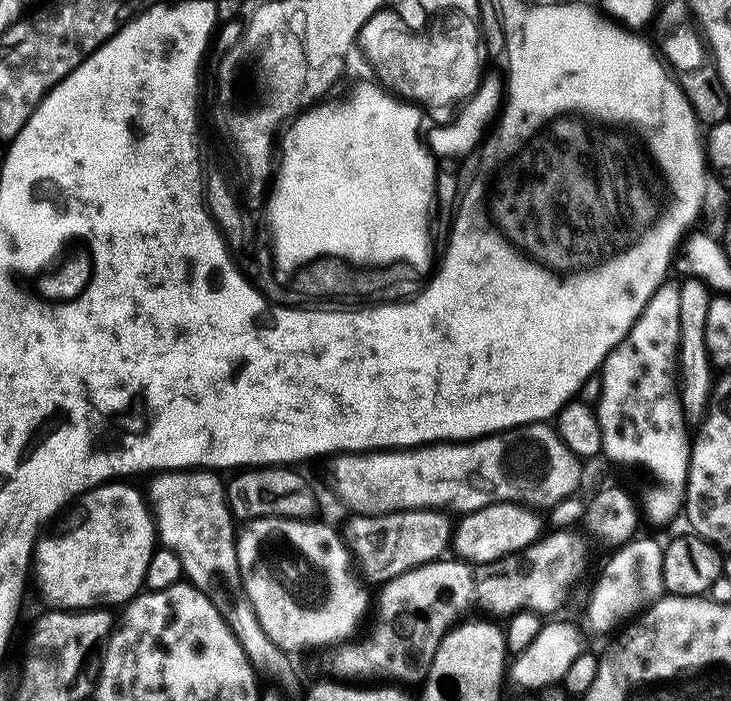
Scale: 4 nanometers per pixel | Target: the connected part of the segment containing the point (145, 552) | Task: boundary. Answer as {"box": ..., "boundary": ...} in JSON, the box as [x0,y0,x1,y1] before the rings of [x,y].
{"box":[32,482,158,610],"boundary":[[[109,482],[92,488],[82,497],[84,504],[84,521],[73,526],[69,532],[60,532],[57,536],[41,535],[37,539],[32,553],[34,565],[34,584],[49,600],[56,610],[91,610],[107,609],[108,604],[123,606],[139,596],[144,588],[146,566],[150,566],[150,558],[158,547],[156,522],[152,519],[152,509],[145,493],[131,488],[128,482]]]}

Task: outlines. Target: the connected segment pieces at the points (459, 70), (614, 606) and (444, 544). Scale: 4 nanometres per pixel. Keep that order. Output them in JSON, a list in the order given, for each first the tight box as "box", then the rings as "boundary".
[{"box":[360,10,482,106],"boundary":[[[381,10],[376,12],[376,20],[372,20],[368,28],[362,28],[364,45],[360,48],[368,48],[363,59],[376,71],[376,76],[380,79],[377,81],[417,106],[420,105],[420,98],[430,106],[444,106],[452,104],[452,100],[458,94],[464,101],[472,97],[482,79],[482,71],[480,72],[482,44],[462,44],[460,48],[450,48],[450,54],[436,60],[434,56],[428,54],[428,48],[416,48],[416,38],[410,40],[403,26],[405,23],[396,21],[396,16],[387,16]]]},{"box":[588,538,665,632],"boundary":[[[633,538],[617,548],[620,549],[605,562],[592,588],[592,597],[588,600],[588,624],[596,632],[608,632],[615,624],[623,625],[631,621],[648,605],[665,595],[662,544],[656,540]]]},{"box":[342,509,454,586],"boundary":[[[408,509],[384,512],[381,516],[356,514],[342,528],[342,536],[362,576],[364,571],[363,579],[373,580],[380,586],[405,570],[441,559],[447,553],[445,550],[451,547],[454,535],[453,521],[450,522],[447,516],[441,509]]]}]

